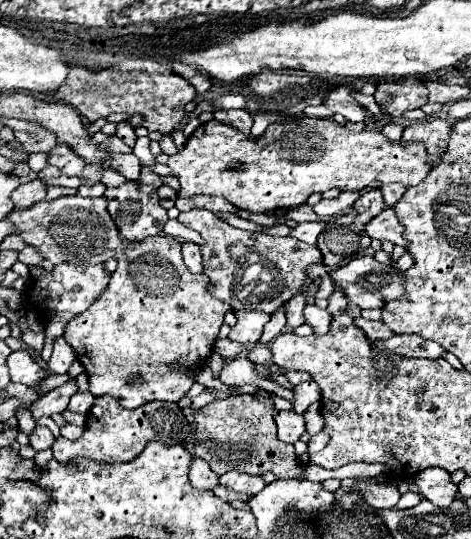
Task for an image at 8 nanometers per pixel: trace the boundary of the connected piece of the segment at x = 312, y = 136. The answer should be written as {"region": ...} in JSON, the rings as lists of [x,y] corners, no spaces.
{"region":[[[291,117],[291,119],[287,119],[287,121],[275,121],[275,123],[271,123],[271,125],[265,129],[265,133],[263,133],[259,139],[251,139],[251,137],[245,135],[243,131],[239,131],[239,129],[235,129],[235,127],[231,127],[231,125],[225,125],[225,123],[221,123],[221,121],[211,119],[211,121],[203,123],[203,125],[199,125],[199,127],[195,129],[195,133],[187,139],[185,149],[181,149],[177,155],[173,155],[173,157],[169,157],[169,159],[173,159],[173,175],[179,179],[179,185],[181,185],[181,189],[179,189],[179,193],[177,193],[179,197],[193,197],[193,195],[197,195],[197,193],[221,195],[221,197],[225,197],[227,201],[231,201],[235,207],[245,209],[245,211],[249,211],[249,213],[265,213],[265,211],[275,211],[275,209],[299,207],[299,205],[303,205],[303,203],[307,201],[307,197],[309,197],[311,193],[323,193],[323,191],[333,189],[333,187],[337,187],[337,189],[341,189],[341,191],[361,191],[361,189],[365,189],[365,187],[367,187],[369,183],[373,183],[373,181],[381,181],[381,183],[399,181],[399,183],[403,183],[405,187],[411,187],[411,185],[423,183],[425,177],[429,175],[431,167],[433,167],[433,165],[429,163],[429,159],[427,159],[427,151],[425,151],[425,145],[423,145],[423,143],[409,143],[409,141],[405,143],[403,139],[399,139],[399,141],[389,141],[381,131],[369,131],[369,129],[365,129],[365,131],[361,131],[361,133],[355,133],[355,131],[349,131],[345,125],[339,125],[339,123],[333,121],[333,119],[317,119],[317,117]]]}

